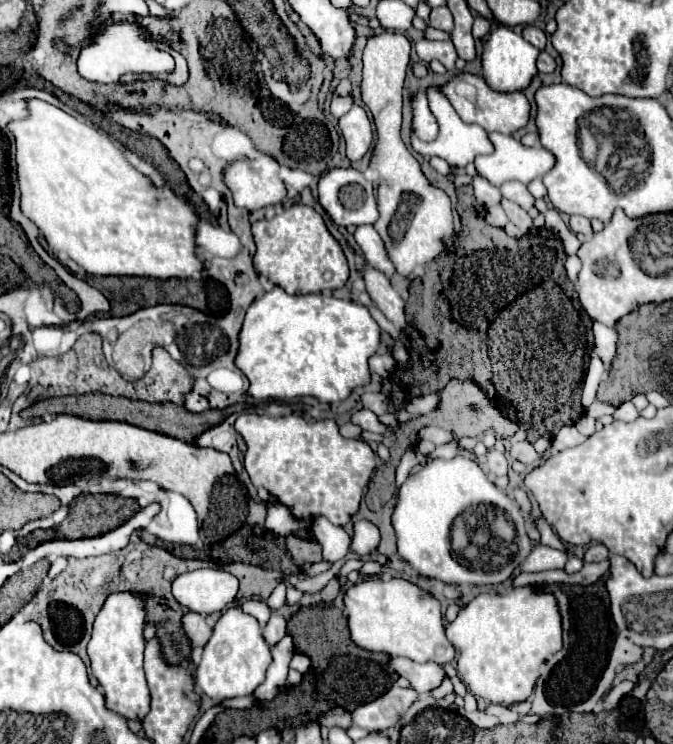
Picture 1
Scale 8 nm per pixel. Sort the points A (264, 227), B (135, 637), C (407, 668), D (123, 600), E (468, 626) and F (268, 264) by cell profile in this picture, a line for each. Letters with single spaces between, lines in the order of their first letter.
A F
B D
C
E

